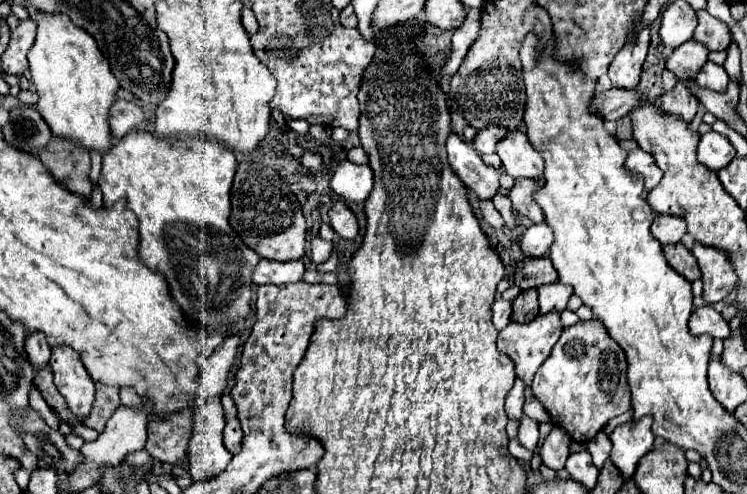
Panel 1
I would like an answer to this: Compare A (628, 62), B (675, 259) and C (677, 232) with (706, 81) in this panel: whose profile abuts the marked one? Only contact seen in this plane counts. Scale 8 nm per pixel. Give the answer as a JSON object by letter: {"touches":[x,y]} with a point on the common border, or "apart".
{"A":"apart","B":"apart","C":"apart"}

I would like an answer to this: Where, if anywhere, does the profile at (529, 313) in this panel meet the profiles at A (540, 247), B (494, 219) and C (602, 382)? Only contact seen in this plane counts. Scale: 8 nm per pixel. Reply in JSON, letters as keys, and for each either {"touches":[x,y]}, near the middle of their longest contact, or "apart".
{"A":"apart","B":"apart","C":"apart"}

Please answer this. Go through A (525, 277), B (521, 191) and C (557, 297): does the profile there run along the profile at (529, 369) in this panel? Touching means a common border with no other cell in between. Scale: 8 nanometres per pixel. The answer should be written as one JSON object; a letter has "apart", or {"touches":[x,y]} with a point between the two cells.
{"A":"apart","B":"apart","C":{"touches":[549,312]}}

